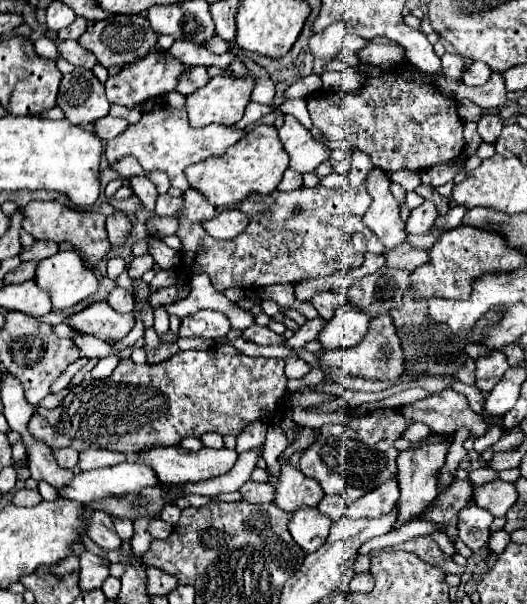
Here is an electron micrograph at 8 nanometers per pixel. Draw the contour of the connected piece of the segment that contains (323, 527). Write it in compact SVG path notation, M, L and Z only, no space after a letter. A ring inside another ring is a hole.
M310 506L298 508L292 514L292 520L288 522L288 530L292 538L300 544L300 548L306 554L316 552L326 542L330 534L330 526L332 520L326 514L318 512L318 508L310 508Z

